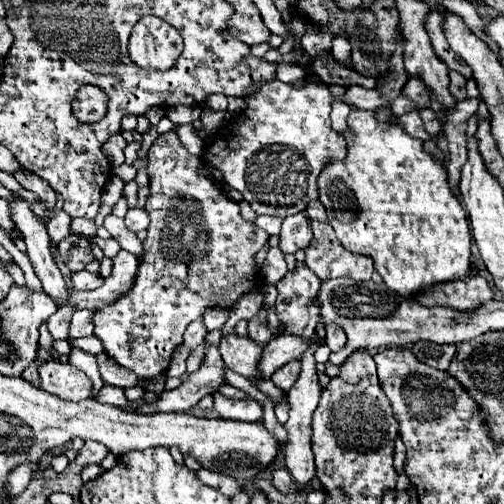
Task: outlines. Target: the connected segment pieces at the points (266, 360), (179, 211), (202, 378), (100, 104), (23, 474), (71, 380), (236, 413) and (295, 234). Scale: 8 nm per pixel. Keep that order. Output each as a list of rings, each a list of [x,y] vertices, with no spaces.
[[[281,333],[279,337],[273,337],[263,349],[263,357],[259,363],[259,373],[261,373],[259,379],[269,379],[279,367],[301,357],[301,353],[305,353],[307,347],[309,347],[309,341],[297,335]]]
[[[175,131],[161,135],[153,143],[147,163],[151,177],[151,195],[145,203],[151,225],[147,229],[147,239],[143,241],[145,255],[137,269],[135,285],[129,293],[119,297],[115,303],[105,305],[93,315],[95,335],[103,341],[105,353],[125,369],[131,369],[141,379],[151,379],[169,369],[171,355],[175,347],[183,343],[187,325],[195,319],[203,319],[205,309],[231,309],[245,293],[253,291],[259,285],[259,277],[255,271],[255,253],[263,249],[269,235],[255,223],[245,221],[239,215],[239,205],[227,199],[227,195],[215,183],[197,173],[199,165],[201,159],[187,153]]]
[[[215,345],[205,351],[203,365],[187,377],[179,387],[165,391],[155,403],[143,403],[135,407],[135,413],[183,413],[199,403],[199,399],[213,389],[221,387],[225,377],[225,363]]]
[[[85,85],[79,89],[73,101],[73,113],[79,121],[95,123],[105,115],[105,111],[107,111],[107,95],[101,89],[93,85]]]
[[[23,463],[15,467],[13,473],[9,473],[9,485],[7,485],[9,497],[17,497],[21,491],[25,491],[25,487],[29,485],[37,469],[39,469],[39,463]]]
[[[47,359],[37,367],[37,371],[41,377],[41,387],[51,395],[69,401],[83,401],[93,397],[91,379],[69,363]]]
[[[219,391],[213,393],[213,409],[219,413],[221,419],[235,419],[235,421],[261,421],[261,405],[255,399],[237,401],[221,395]]]
[[[305,211],[283,219],[281,243],[279,243],[279,249],[283,253],[295,255],[299,249],[307,249],[309,243],[311,243],[311,229],[309,229],[309,217]]]

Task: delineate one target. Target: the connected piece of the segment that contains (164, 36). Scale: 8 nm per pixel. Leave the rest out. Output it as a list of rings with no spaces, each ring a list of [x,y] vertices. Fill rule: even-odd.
[[[143,17],[131,33],[129,55],[149,71],[167,71],[175,65],[183,49],[181,35],[159,17]]]

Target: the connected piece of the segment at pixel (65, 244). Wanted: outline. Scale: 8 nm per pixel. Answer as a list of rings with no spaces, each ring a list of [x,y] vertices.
[[[69,235],[67,239],[63,239],[59,243],[59,253],[61,253],[67,269],[73,271],[73,273],[83,271],[87,263],[95,261],[89,241],[81,235]]]

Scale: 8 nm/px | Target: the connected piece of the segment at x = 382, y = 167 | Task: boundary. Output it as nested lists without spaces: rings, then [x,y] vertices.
[[[351,111],[347,117],[347,157],[329,161],[317,177],[319,201],[327,209],[329,225],[351,253],[373,259],[389,289],[411,299],[415,293],[451,279],[467,279],[471,267],[471,233],[467,213],[451,193],[443,163],[423,149],[423,141],[409,137],[397,123],[381,123],[373,111]]]

